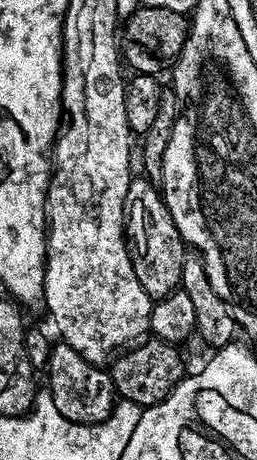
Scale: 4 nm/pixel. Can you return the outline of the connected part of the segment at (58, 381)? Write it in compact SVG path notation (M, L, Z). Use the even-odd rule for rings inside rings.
M56 343L47 357L47 377L51 380L49 392L53 399L53 407L78 425L99 425L111 416L117 404L115 384L111 381L110 372L106 368L89 363L73 347Z

